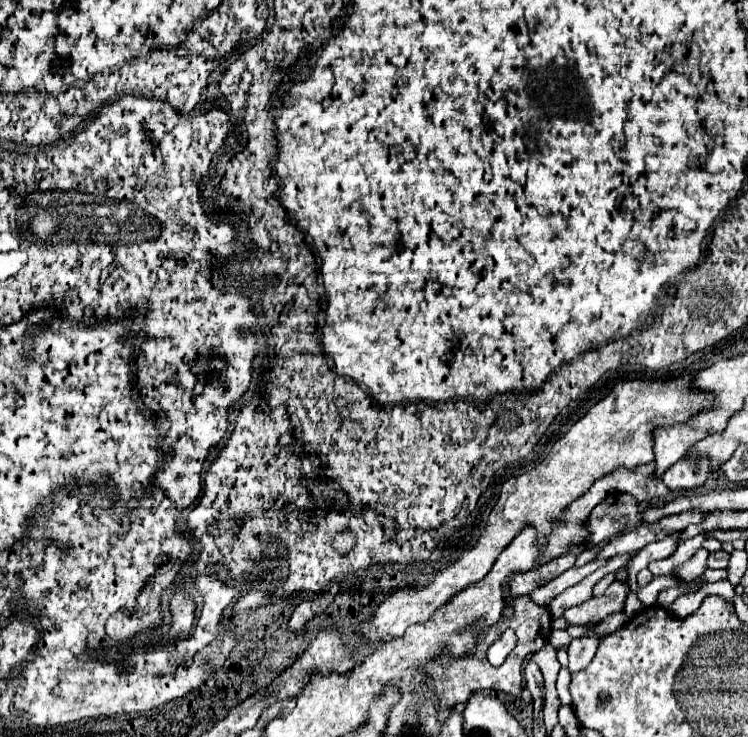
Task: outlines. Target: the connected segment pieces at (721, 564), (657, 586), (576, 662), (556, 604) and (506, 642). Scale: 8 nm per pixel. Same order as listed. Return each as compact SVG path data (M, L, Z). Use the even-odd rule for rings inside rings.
M724 550L712 552L708 558L708 568L728 568L728 560L730 560L728 552L724 552Z
M662 576L662 578L654 578L648 586L638 588L638 598L644 602L644 606L652 606L656 604L656 596L660 590L668 588L668 586L676 586L680 580L674 576Z
M574 638L570 644L568 644L568 656L572 660L572 668L568 666L570 672L580 672L596 654L596 648L598 648L598 638Z
M622 554L622 556L614 556L612 562L608 562L608 566L604 566L596 572L588 575L577 585L568 588L563 593L556 596L549 604L549 612L553 619L563 616L563 612L572 606L579 605L592 597L592 589L594 585L609 573L616 573L620 570L626 560L630 560L630 556L634 554Z
M512 629L505 630L500 638L490 646L488 650L488 660L492 666L500 666L506 656L514 650L517 644L517 636Z

